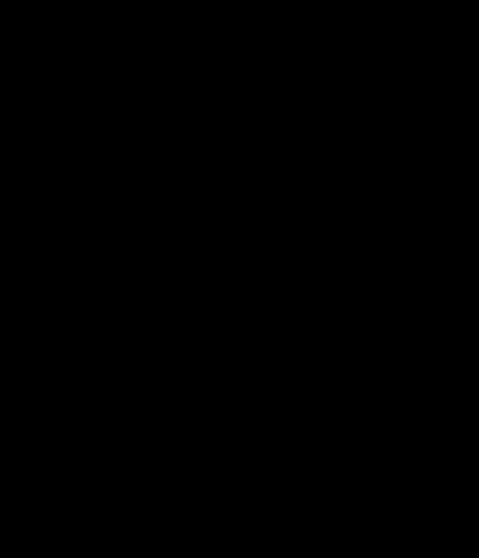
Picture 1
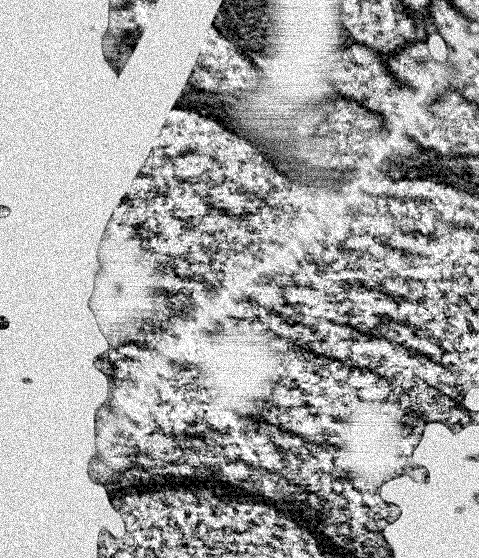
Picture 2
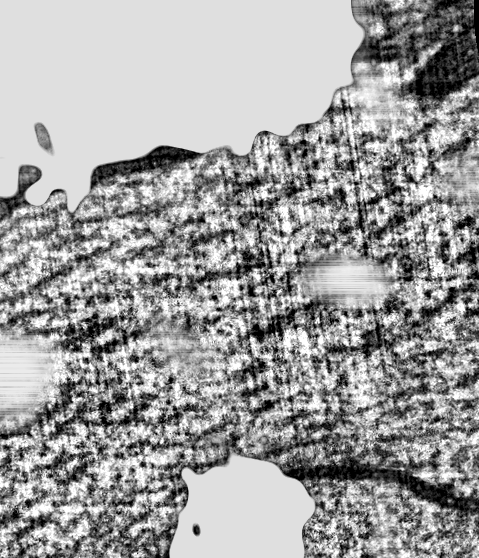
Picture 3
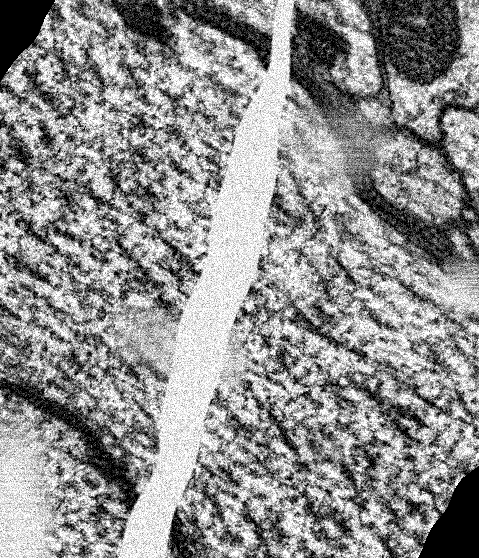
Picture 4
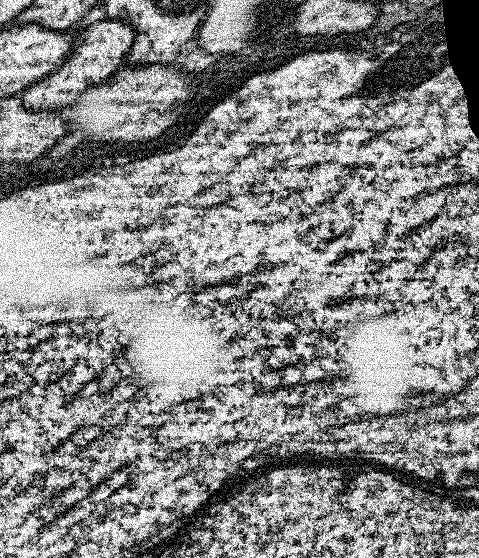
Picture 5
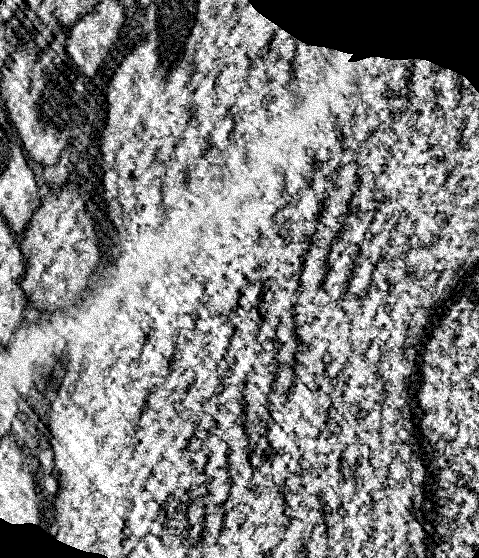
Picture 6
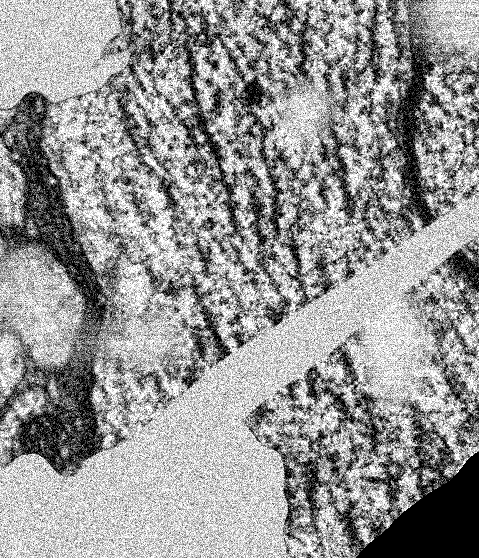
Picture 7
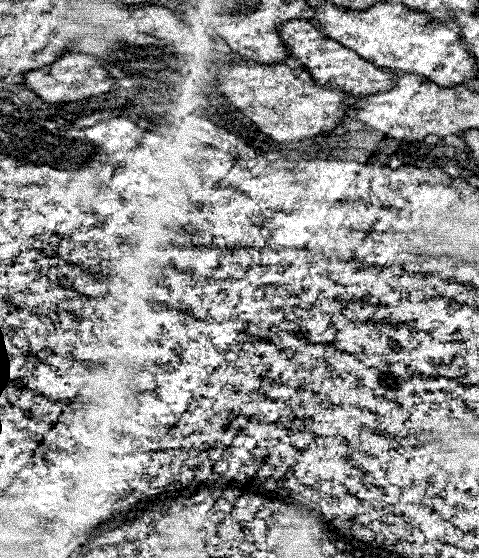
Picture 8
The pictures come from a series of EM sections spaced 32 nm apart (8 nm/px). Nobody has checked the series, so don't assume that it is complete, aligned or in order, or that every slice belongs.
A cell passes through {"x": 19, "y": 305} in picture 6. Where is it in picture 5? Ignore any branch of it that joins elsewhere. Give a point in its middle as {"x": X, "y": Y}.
{"x": 101, "y": 49}

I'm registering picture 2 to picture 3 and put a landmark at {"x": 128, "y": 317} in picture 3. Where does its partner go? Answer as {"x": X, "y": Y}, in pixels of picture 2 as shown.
{"x": 382, "y": 320}

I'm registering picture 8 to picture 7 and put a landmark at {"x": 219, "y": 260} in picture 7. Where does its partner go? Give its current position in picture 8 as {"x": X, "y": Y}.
{"x": 264, "y": 279}

